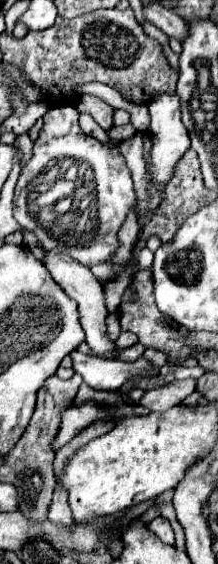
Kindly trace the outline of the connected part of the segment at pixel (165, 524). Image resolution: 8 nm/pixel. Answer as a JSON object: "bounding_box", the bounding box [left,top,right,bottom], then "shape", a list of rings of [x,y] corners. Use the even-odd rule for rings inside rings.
{"bounding_box":[147,517,173,545],"shape":[[[155,517],[153,521],[147,523],[147,529],[151,533],[155,533],[163,543],[173,545],[173,529],[171,529],[171,525],[169,525],[169,521],[165,517]]]}

